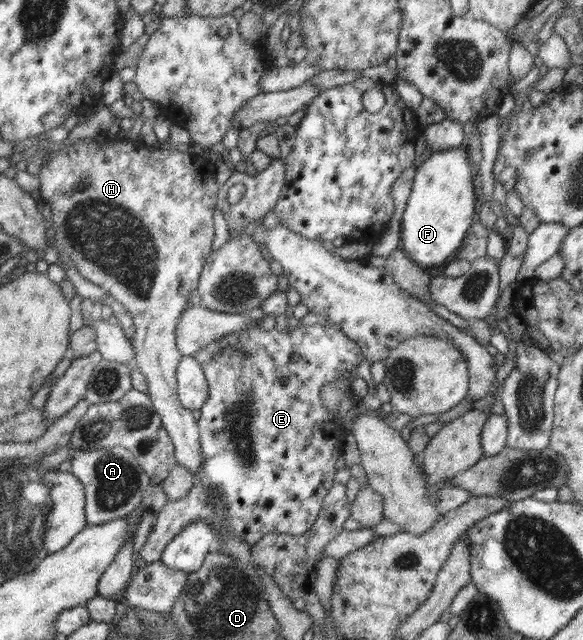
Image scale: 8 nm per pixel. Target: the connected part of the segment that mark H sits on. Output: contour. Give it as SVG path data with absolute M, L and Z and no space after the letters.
M170 124L170 135L167 139L167 144L161 145L156 143L154 145L148 144L148 147L138 140L138 143L123 143L114 142L110 145L100 145L95 138L85 138L82 140L68 141L64 144L64 148L60 151L54 151L54 155L50 156L50 160L42 165L37 177L40 180L40 187L38 188L38 198L41 199L45 205L51 209L52 221L54 221L56 235L52 238L56 241L54 246L59 253L59 261L72 263L80 275L100 287L104 292L108 293L114 300L118 301L128 311L129 316L132 317L132 325L134 327L134 338L131 341L132 349L134 351L133 366L138 368L145 376L149 385L148 395L152 400L152 407L160 415L162 419L162 426L171 437L172 443L175 447L175 460L178 464L183 465L193 475L197 475L197 471L201 468L203 457L200 449L199 428L197 420L194 419L193 414L187 408L180 404L177 394L177 367L181 360L180 351L176 347L176 331L177 326L182 317L182 313L190 306L189 299L193 293L196 292L199 285L199 279L204 264L212 251L212 241L214 239L214 222L212 216L216 213L216 198L219 190L218 184L215 182L215 164L204 158L202 155L192 154L188 152L180 152L176 149L179 143L189 143L191 138L186 129L178 124Z

